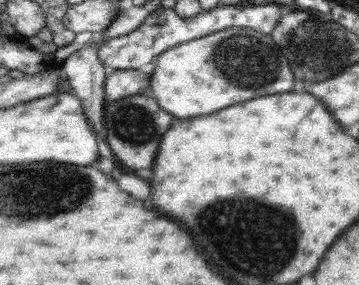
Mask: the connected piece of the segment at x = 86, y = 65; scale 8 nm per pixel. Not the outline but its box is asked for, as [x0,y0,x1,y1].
[62,43,106,139]

